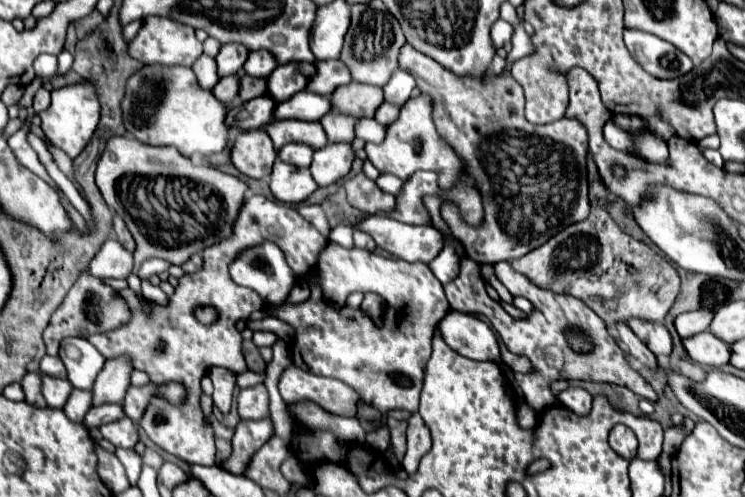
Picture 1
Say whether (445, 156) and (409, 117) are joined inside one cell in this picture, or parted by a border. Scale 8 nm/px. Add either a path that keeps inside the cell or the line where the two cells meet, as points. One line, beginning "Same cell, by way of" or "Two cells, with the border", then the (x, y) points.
Same cell, by way of (429, 137)

